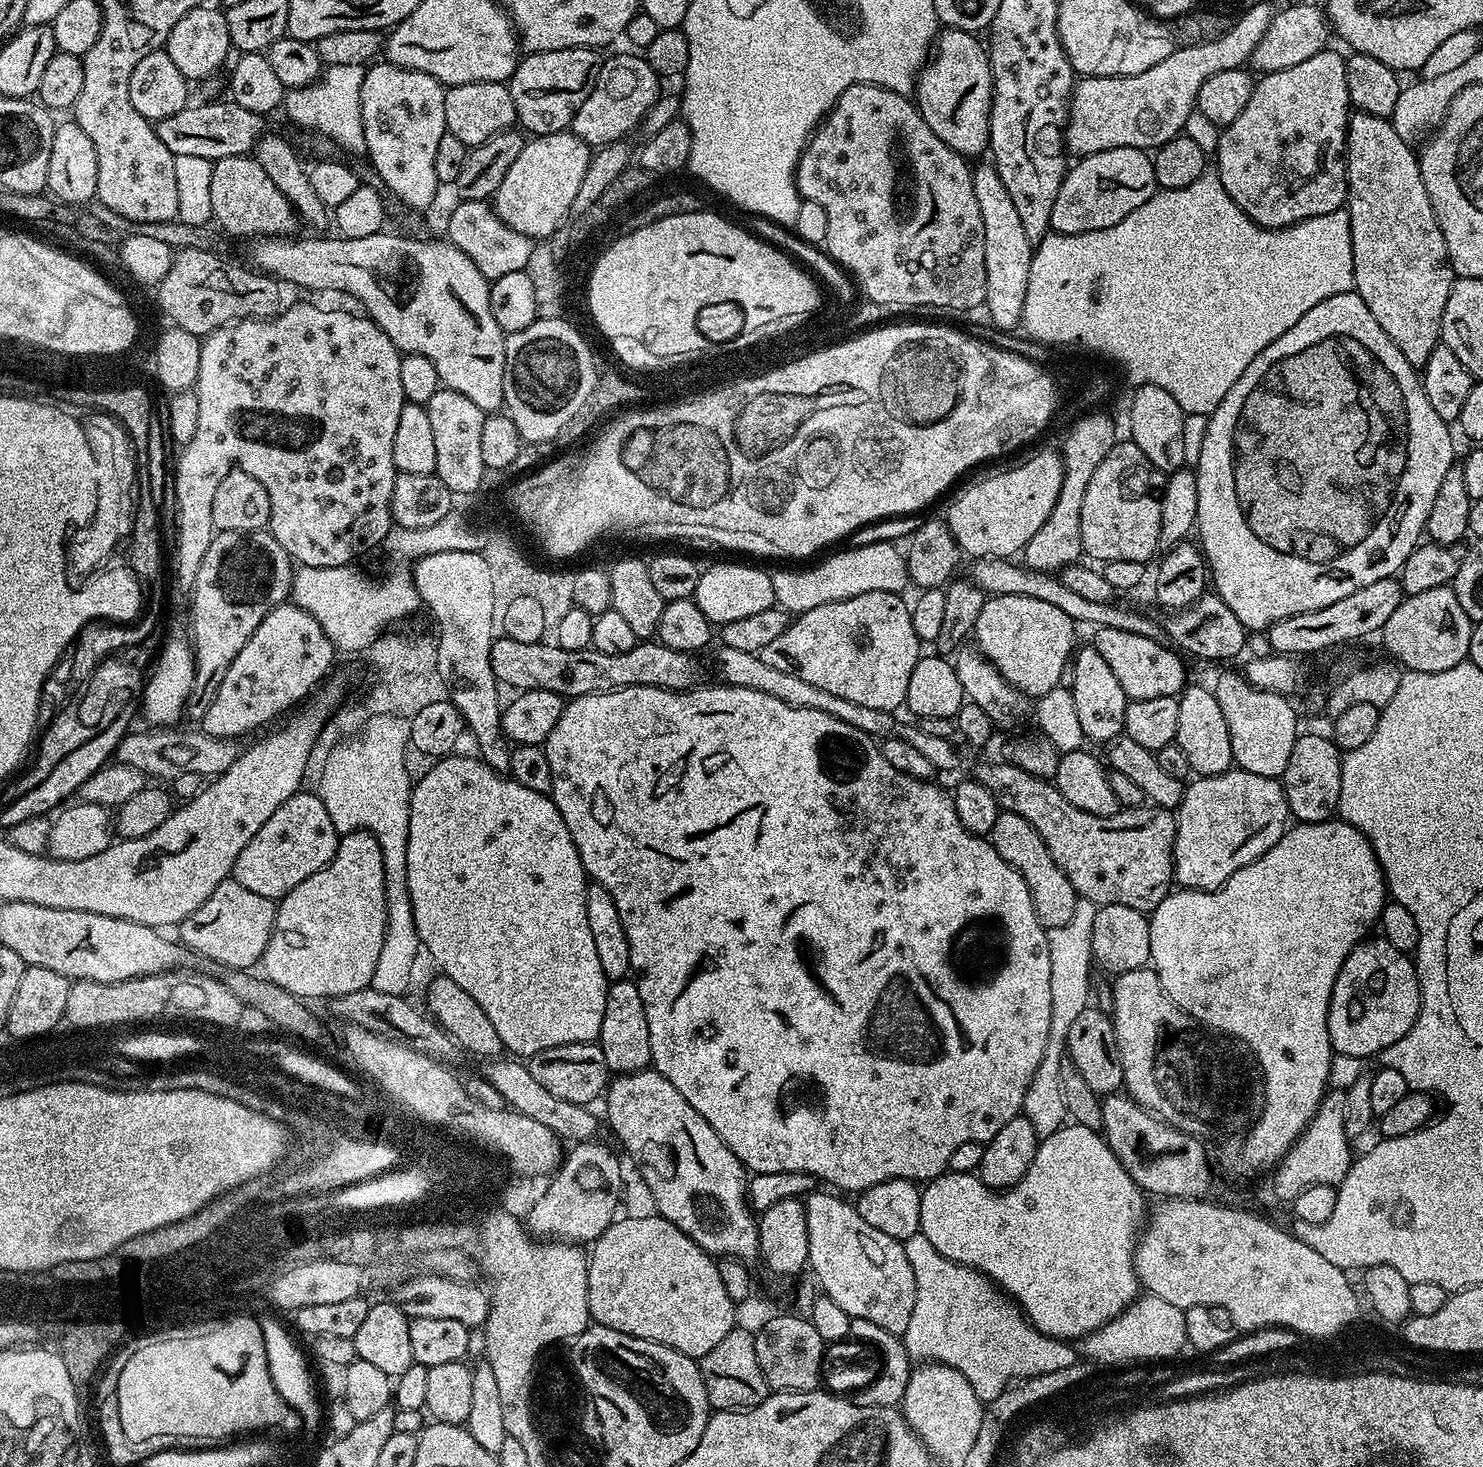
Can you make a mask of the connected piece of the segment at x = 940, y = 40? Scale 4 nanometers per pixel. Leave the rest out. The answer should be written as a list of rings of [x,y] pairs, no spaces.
[[[945,27],[934,41],[934,51],[920,69],[914,89],[914,103],[926,126],[959,156],[973,158],[988,148],[992,109],[992,71],[988,49],[979,35]]]

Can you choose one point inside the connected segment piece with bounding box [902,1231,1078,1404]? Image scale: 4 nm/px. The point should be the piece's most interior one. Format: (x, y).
(960, 1318)

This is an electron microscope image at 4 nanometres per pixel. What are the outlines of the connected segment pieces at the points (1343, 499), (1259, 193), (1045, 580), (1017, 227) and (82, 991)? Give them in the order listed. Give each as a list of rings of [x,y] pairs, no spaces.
[[[1356,291],[1334,294],[1330,298],[1318,302],[1318,306],[1306,310],[1306,314],[1302,314],[1302,318],[1298,318],[1298,322],[1294,322],[1294,326],[1290,326],[1290,330],[1286,330],[1286,334],[1282,334],[1282,338],[1270,342],[1270,346],[1266,346],[1266,350],[1262,350],[1262,354],[1258,354],[1254,358],[1254,362],[1250,362],[1250,366],[1246,366],[1246,370],[1242,370],[1242,378],[1238,378],[1238,382],[1234,382],[1234,386],[1230,386],[1230,394],[1226,394],[1226,398],[1222,398],[1220,405],[1208,417],[1206,438],[1202,440],[1202,454],[1198,454],[1198,462],[1194,465],[1196,481],[1198,482],[1198,514],[1196,515],[1195,531],[1198,536],[1200,532],[1198,543],[1208,566],[1211,587],[1216,587],[1213,588],[1215,595],[1224,600],[1226,606],[1230,606],[1230,610],[1234,610],[1238,622],[1242,622],[1249,633],[1263,633],[1271,624],[1282,618],[1303,612],[1322,610],[1322,606],[1330,606],[1330,602],[1338,602],[1338,598],[1346,598],[1346,594],[1354,594],[1354,590],[1358,590],[1362,586],[1370,586],[1370,582],[1378,582],[1378,578],[1396,576],[1403,568],[1406,558],[1410,558],[1410,554],[1416,549],[1417,544],[1421,543],[1430,518],[1430,506],[1434,506],[1434,497],[1438,495],[1442,478],[1446,478],[1446,470],[1450,470],[1454,466],[1452,432],[1448,428],[1451,428],[1449,421],[1438,418],[1434,406],[1430,406],[1430,401],[1426,399],[1424,385],[1417,369],[1413,368],[1410,362],[1406,362],[1402,350],[1398,350],[1398,346],[1394,346],[1394,342],[1390,342],[1390,334],[1386,334],[1386,330],[1382,330],[1382,326],[1378,326],[1374,314],[1370,314],[1370,306],[1366,306],[1366,302],[1362,302],[1362,298]]]
[[[1325,50],[1314,54],[1314,58],[1306,58],[1306,62],[1298,62],[1298,66],[1290,66],[1290,70],[1278,70],[1277,72],[1263,73],[1253,83],[1250,102],[1246,102],[1246,110],[1234,118],[1232,124],[1223,129],[1220,141],[1216,144],[1216,165],[1214,171],[1219,176],[1222,186],[1226,186],[1226,194],[1234,198],[1236,205],[1252,219],[1255,224],[1264,228],[1289,228],[1303,220],[1309,220],[1315,216],[1325,216],[1331,212],[1339,212],[1345,207],[1348,199],[1348,169],[1344,145],[1348,142],[1348,118],[1350,105],[1348,103],[1348,91],[1346,90],[1346,66],[1345,57],[1336,52]]]
[[[980,558],[970,572],[970,579],[976,583],[989,597],[994,596],[1025,596],[1026,598],[1042,598],[1042,602],[1050,602],[1050,606],[1058,606],[1062,614],[1066,614],[1077,625],[1092,624],[1102,628],[1114,630],[1130,630],[1134,634],[1142,634],[1146,638],[1154,638],[1154,642],[1165,643],[1166,633],[1163,623],[1151,620],[1148,616],[1142,616],[1136,612],[1127,612],[1119,608],[1116,602],[1103,604],[1102,602],[1090,602],[1079,594],[1074,594],[1069,587],[1064,586],[1059,575],[1051,572],[1035,572],[1023,563],[1017,564],[1008,558]]]
[[[991,162],[975,165],[972,168],[972,181],[974,182],[974,198],[978,198],[978,211],[982,214],[982,234],[986,242],[986,294],[984,304],[988,308],[988,316],[992,324],[1002,331],[1008,332],[1011,328],[1021,327],[1022,306],[1026,302],[1026,282],[1030,278],[1030,262],[1034,259],[1034,245],[1030,238],[1026,238],[1026,229],[1018,218],[1018,209],[1010,194],[1006,191],[1006,185],[998,174],[996,165]]]
[[[175,969],[156,975],[135,976],[134,979],[112,984],[95,983],[92,980],[75,981],[69,987],[64,1014],[65,1021],[81,1025],[85,1030],[98,1030],[106,1020],[119,1020],[123,1025],[124,1018],[165,1012],[208,1018],[213,1027],[233,1029],[239,1027],[246,1006],[221,979],[198,974],[193,969]]]

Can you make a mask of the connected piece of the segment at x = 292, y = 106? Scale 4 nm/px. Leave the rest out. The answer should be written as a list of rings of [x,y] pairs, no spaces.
[[[361,66],[325,67],[316,81],[304,88],[293,88],[285,95],[282,112],[300,128],[329,136],[348,152],[364,152],[364,127],[360,113],[360,91],[365,69]]]

